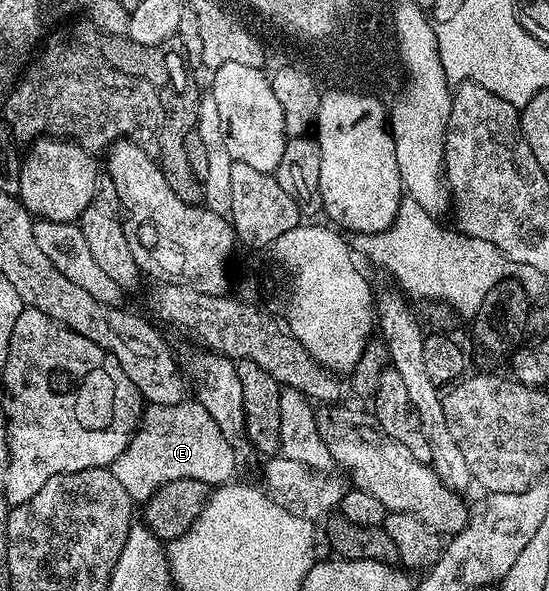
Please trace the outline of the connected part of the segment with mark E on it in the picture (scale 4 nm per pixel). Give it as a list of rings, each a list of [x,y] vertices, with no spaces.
[[[185,400],[166,404],[149,405],[140,415],[140,425],[132,439],[116,459],[112,461],[111,471],[114,480],[126,488],[133,503],[142,504],[159,486],[170,480],[193,478],[202,480],[210,488],[227,483],[236,468],[237,451],[222,436],[222,428],[195,400]]]

